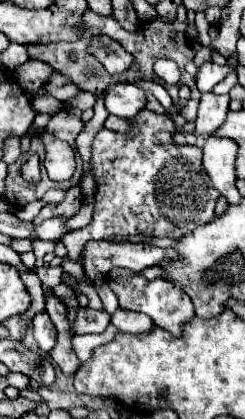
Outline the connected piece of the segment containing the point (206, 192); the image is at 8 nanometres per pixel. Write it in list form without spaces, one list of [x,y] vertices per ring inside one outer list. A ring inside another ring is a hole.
[[[141,110],[133,122],[135,136],[123,136],[107,128],[95,136],[91,150],[97,180],[95,214],[85,228],[73,230],[61,240],[67,249],[63,262],[79,260],[83,244],[89,240],[109,240],[113,236],[179,238],[215,218],[219,192],[213,190],[201,166],[201,148],[179,146],[173,140],[175,124],[167,114]]]

